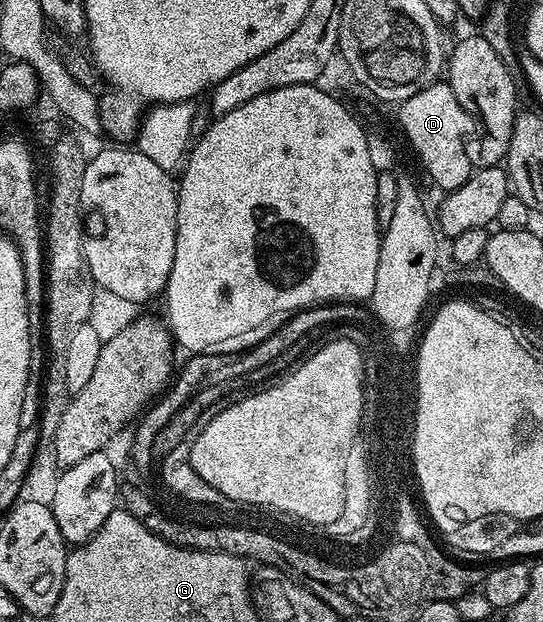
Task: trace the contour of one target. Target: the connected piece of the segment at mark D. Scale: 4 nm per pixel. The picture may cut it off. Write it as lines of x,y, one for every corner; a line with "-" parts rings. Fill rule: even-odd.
446,81
430,83
419,93
413,93
413,97
398,104
397,111
399,127
412,153
419,158
428,177
440,187
440,192
446,193
465,185
465,181
469,181
473,174
465,142
469,135
469,120
457,97
453,97
453,89
449,84

